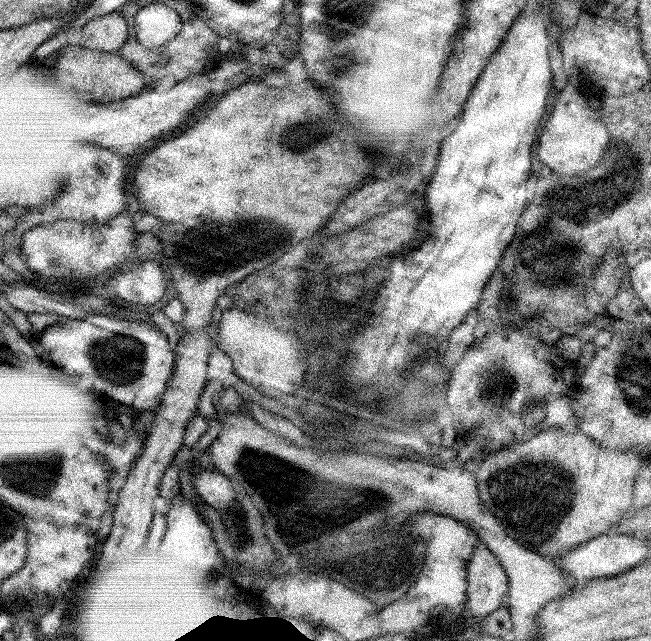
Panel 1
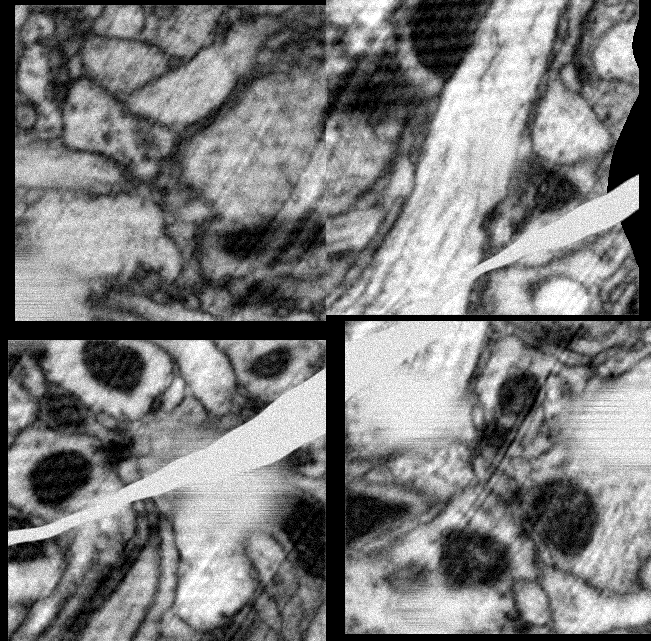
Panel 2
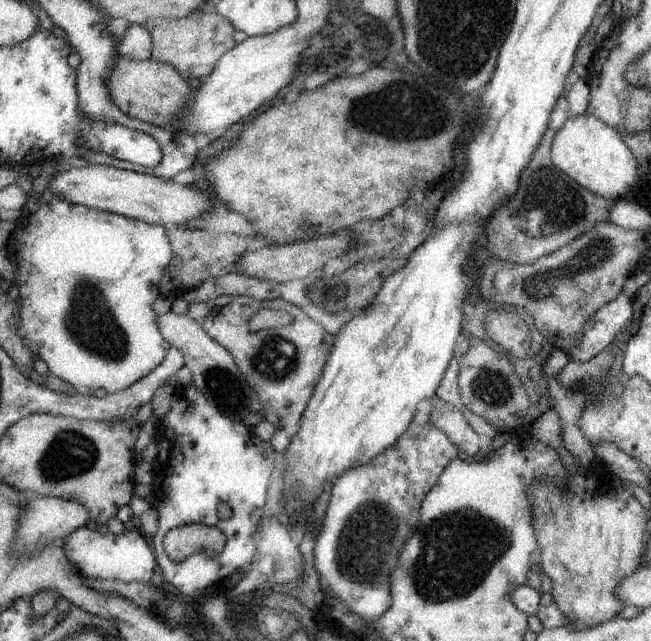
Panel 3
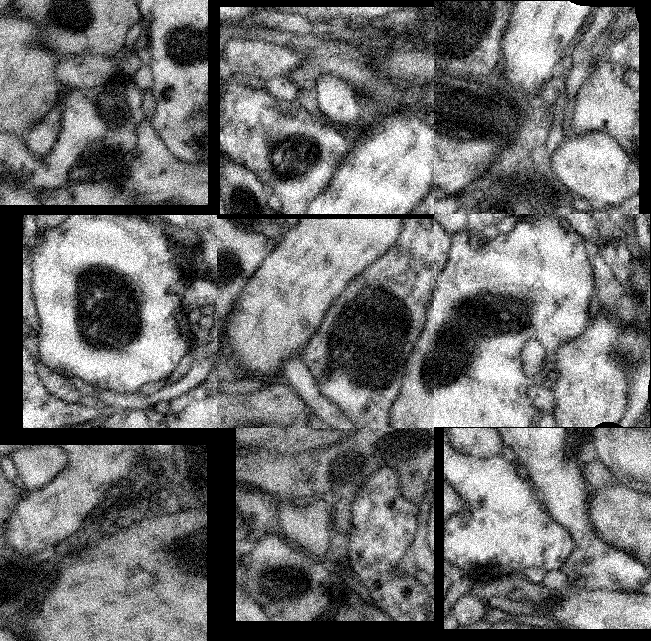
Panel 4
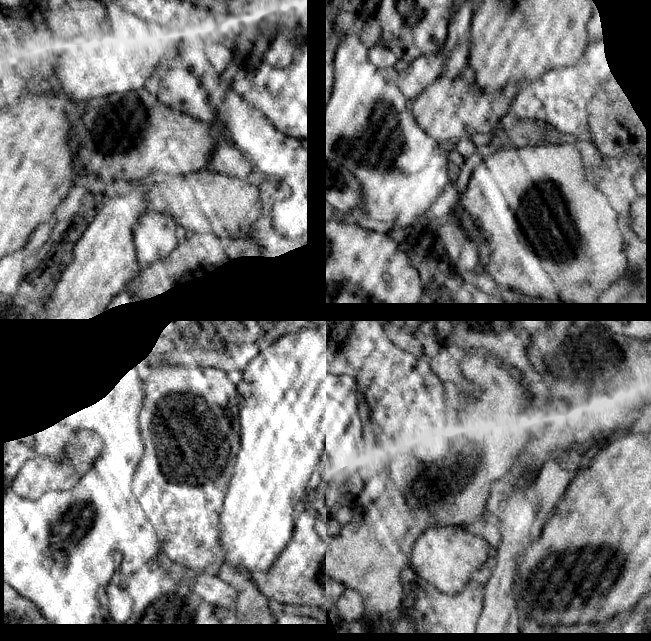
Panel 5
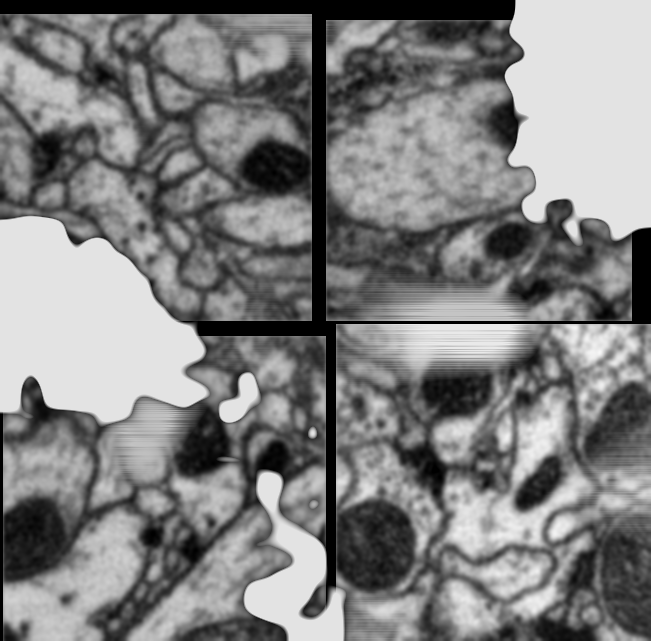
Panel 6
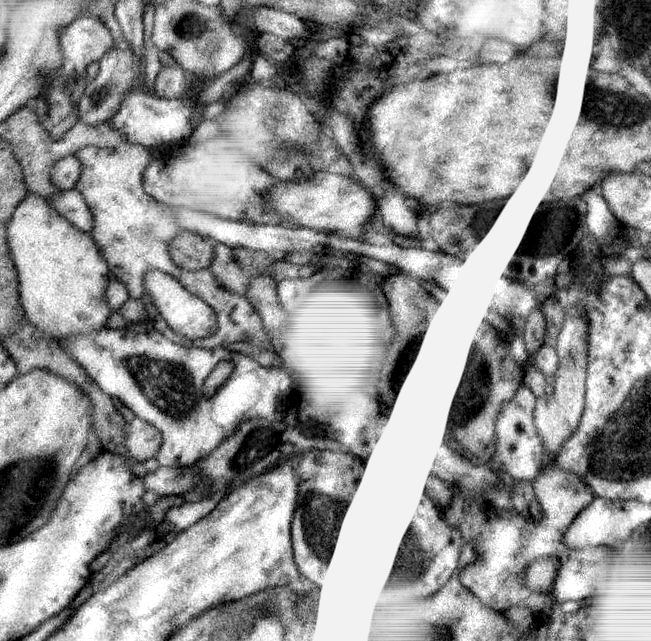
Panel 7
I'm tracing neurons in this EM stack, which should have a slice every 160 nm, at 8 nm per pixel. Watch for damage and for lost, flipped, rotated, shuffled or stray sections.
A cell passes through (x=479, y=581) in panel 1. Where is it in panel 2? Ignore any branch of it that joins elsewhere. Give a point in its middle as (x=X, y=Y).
(x=532, y=604)

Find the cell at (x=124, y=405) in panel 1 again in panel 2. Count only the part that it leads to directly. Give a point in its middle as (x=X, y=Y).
(x=69, y=240)

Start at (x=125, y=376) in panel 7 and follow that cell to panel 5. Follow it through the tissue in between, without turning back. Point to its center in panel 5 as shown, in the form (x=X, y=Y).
(x=366, y=127)

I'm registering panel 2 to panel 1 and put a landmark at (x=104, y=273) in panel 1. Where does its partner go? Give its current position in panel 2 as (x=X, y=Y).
(x=113, y=264)

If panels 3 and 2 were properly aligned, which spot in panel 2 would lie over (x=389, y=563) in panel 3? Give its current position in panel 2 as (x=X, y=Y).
(x=413, y=566)

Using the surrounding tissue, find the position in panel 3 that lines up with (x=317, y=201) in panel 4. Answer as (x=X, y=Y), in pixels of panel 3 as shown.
(x=315, y=408)

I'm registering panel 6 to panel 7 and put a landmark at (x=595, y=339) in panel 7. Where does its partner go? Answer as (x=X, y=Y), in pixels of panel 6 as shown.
(x=593, y=338)

